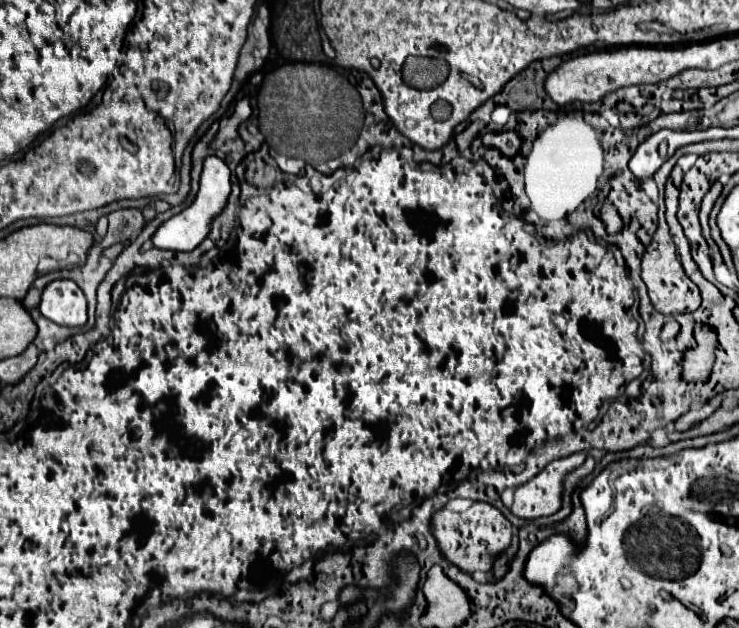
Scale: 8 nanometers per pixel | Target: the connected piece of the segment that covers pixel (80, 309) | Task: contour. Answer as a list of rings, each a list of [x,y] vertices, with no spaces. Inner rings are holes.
[[[67,279],[49,283],[43,289],[41,305],[43,317],[65,327],[83,327],[87,323],[87,301],[81,289]]]

